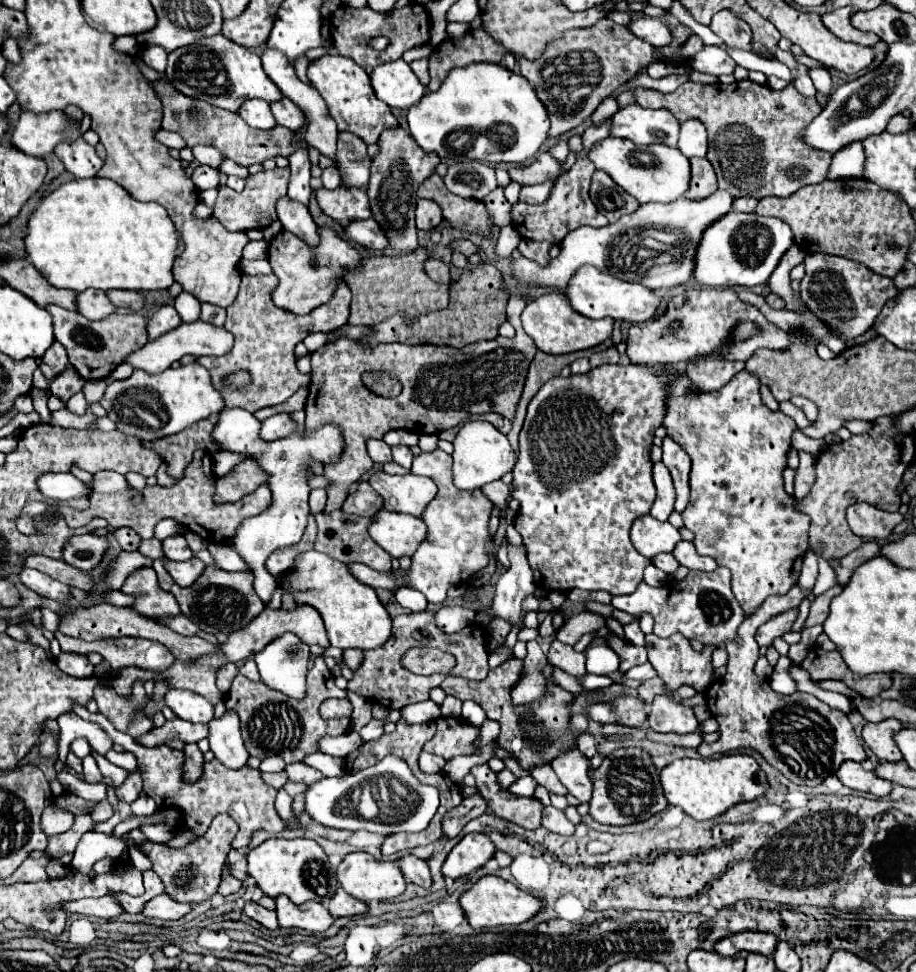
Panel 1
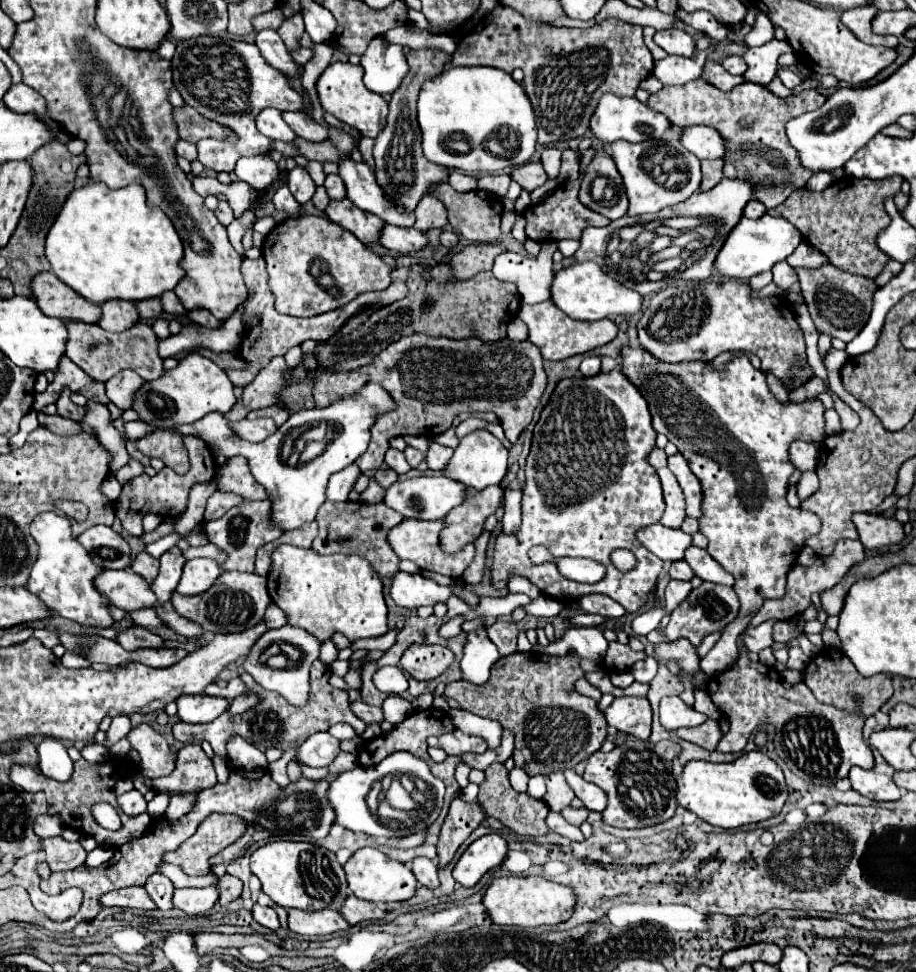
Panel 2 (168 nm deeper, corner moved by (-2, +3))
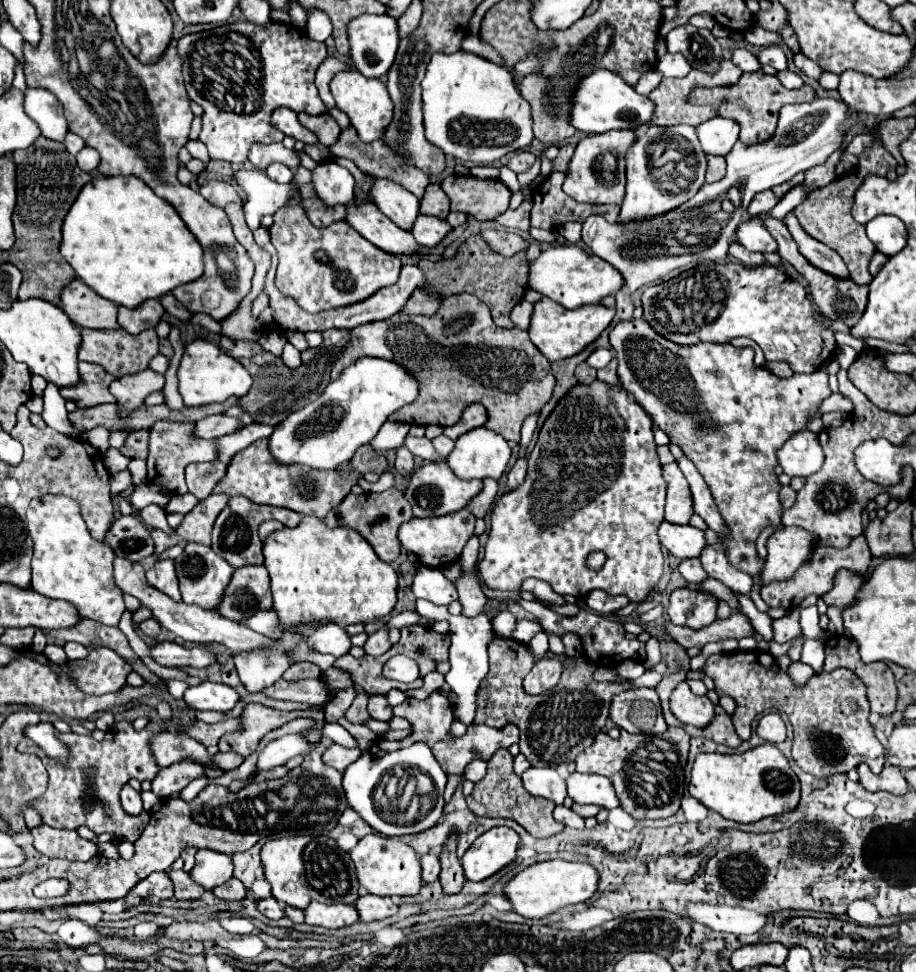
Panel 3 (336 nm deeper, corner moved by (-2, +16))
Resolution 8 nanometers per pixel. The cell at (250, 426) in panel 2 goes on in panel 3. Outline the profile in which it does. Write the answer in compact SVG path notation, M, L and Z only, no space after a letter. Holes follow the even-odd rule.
M222 414L208 416L208 418L194 424L194 436L202 438L202 440L220 438L220 436L236 432L236 430L240 430L240 422L236 418L228 418Z

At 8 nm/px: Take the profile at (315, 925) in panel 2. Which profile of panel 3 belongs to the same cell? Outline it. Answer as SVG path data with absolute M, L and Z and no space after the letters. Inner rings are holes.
M312 902L306 910L306 924L324 926L324 928L344 928L358 922L356 906L348 904L320 904Z

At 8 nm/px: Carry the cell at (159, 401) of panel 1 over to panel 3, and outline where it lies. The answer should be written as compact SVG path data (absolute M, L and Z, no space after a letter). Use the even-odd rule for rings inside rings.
M194 340L186 346L178 368L178 380L180 380L180 394L186 406L204 406L212 402L224 402L230 396L242 398L248 394L252 386L252 376L248 374L248 370L238 360L224 354L216 344L206 340Z

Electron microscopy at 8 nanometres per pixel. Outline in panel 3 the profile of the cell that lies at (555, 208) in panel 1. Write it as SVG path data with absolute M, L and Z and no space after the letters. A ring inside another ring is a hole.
M552 172L536 190L532 196L534 208L532 208L532 226L536 228L546 228L546 230L556 230L560 224L566 222L584 222L588 216L598 214L606 218L608 222L618 220L620 206L606 204L578 204L570 196L566 196L560 190L560 174L562 172Z

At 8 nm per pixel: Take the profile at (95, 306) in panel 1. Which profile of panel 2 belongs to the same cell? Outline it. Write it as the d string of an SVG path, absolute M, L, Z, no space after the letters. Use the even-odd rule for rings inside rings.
M104 301L100 309L102 317L98 325L112 333L122 333L124 329L132 327L138 321L138 311L132 301Z

